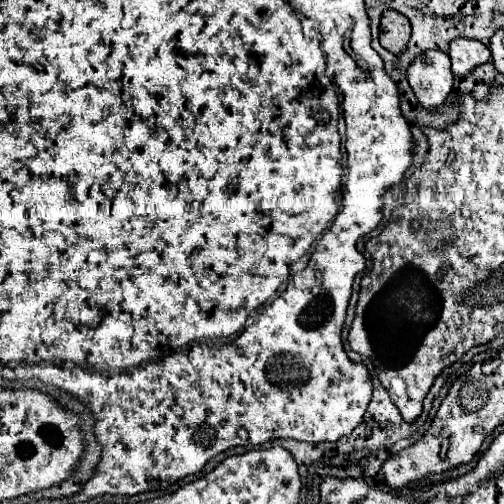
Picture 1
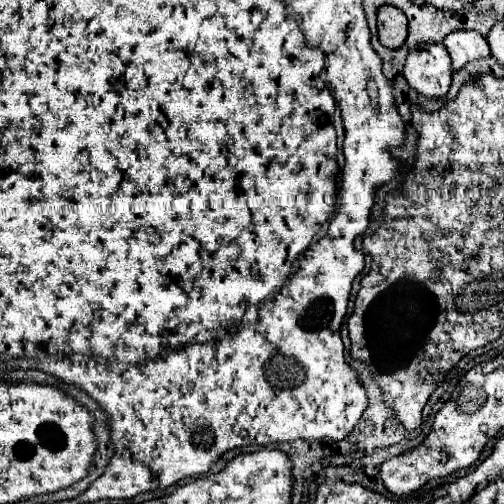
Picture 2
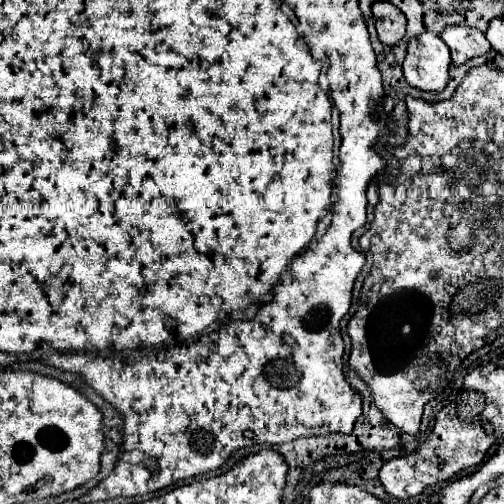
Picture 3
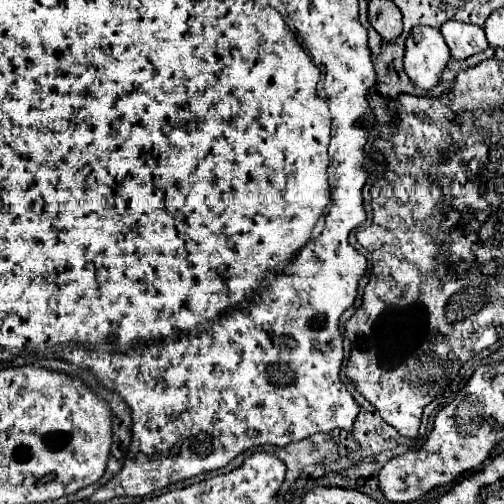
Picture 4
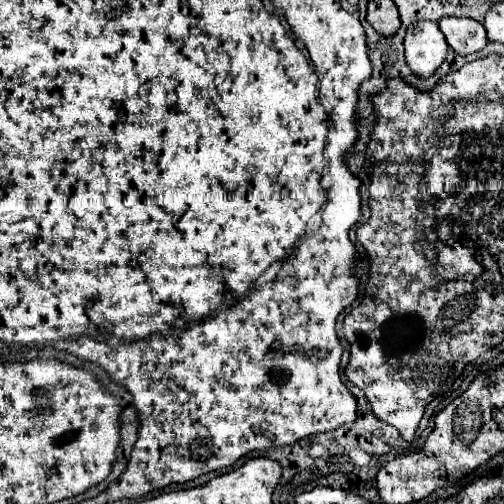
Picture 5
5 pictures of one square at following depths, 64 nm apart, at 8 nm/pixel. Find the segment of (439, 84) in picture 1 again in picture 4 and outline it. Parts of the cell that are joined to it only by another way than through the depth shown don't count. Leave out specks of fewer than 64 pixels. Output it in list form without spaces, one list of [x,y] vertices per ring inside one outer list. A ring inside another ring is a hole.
[[[412,28],[410,36],[406,38],[404,70],[416,86],[432,88],[440,80],[440,74],[446,68],[448,58],[450,50],[438,28]]]

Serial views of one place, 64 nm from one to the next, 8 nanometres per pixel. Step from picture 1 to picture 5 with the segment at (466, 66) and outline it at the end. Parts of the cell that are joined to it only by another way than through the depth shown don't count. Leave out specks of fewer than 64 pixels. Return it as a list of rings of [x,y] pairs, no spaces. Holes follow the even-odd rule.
[[[446,16],[444,20],[438,22],[438,26],[440,26],[446,42],[450,44],[450,48],[460,56],[480,52],[488,42],[482,22],[472,20],[472,18]]]

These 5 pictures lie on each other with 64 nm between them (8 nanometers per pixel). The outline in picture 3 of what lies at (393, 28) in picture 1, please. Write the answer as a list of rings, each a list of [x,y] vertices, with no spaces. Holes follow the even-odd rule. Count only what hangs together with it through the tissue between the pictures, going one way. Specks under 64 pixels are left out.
[[[390,2],[372,4],[372,16],[376,22],[378,38],[386,46],[394,46],[406,32],[406,16]]]

